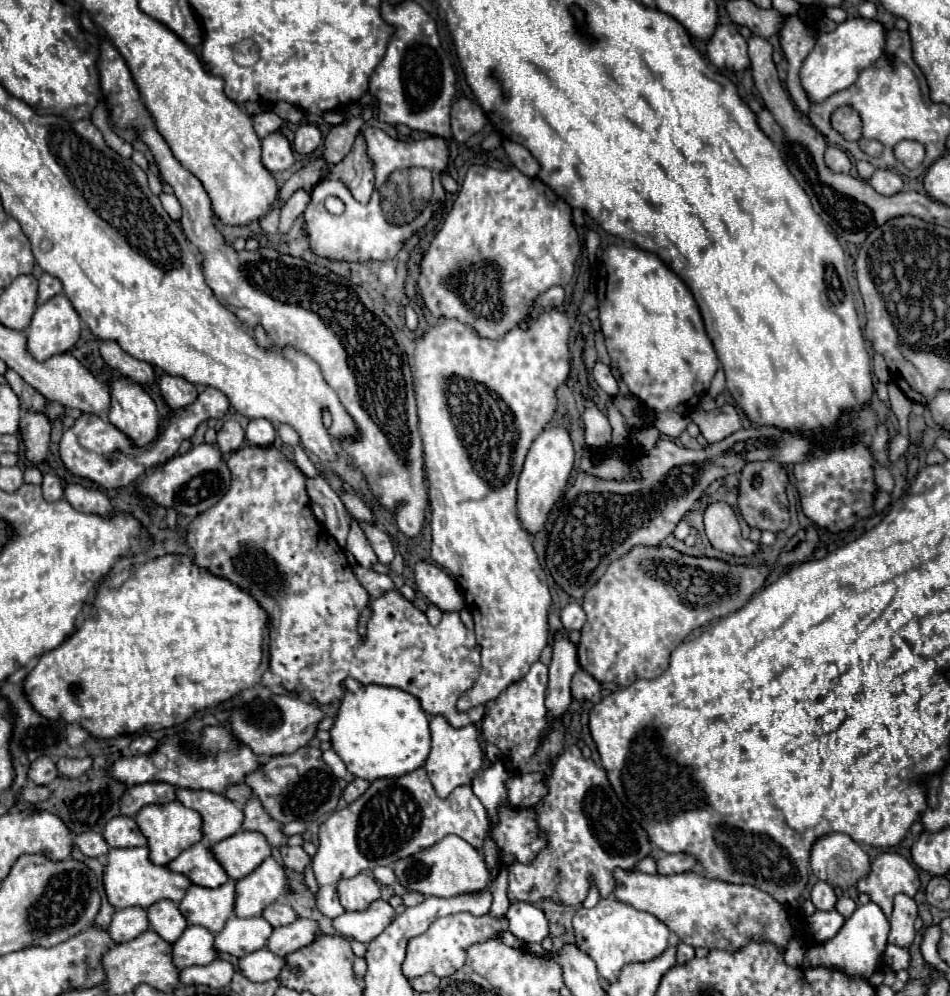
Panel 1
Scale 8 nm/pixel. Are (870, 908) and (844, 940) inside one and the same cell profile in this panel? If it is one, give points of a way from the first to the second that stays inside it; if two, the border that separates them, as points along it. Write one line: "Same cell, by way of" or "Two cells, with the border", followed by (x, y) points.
Same cell, by way of (853, 923)

